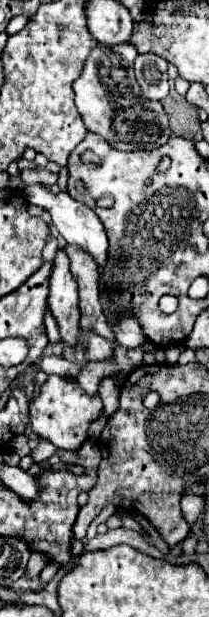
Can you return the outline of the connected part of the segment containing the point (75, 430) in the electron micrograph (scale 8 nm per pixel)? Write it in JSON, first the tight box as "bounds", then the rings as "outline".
{"bounds":[30,376,102,452],"outline":[[[48,376],[40,386],[40,394],[30,402],[30,424],[32,430],[52,442],[60,450],[76,452],[88,440],[88,426],[102,414],[102,400],[98,394],[88,396],[80,390],[76,380],[62,376]]]}

